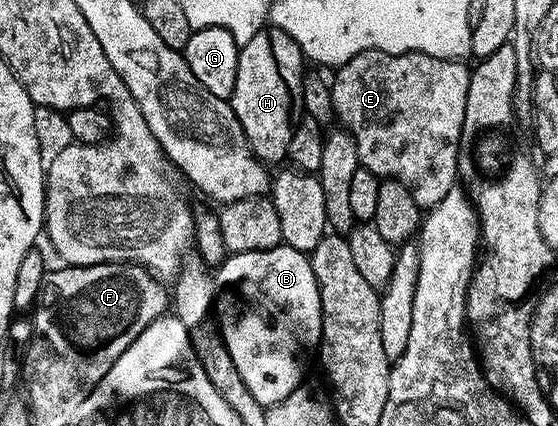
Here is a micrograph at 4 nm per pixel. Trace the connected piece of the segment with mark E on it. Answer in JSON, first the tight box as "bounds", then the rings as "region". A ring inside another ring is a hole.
{"bounds":[330,49,472,207],"region":[[[370,49],[361,55],[353,55],[344,65],[334,70],[334,79],[330,82],[332,103],[335,108],[335,117],[343,120],[342,128],[353,135],[357,143],[357,155],[360,166],[373,171],[381,179],[391,178],[399,180],[412,193],[413,199],[422,207],[434,207],[449,195],[451,189],[456,188],[459,175],[459,158],[461,156],[462,124],[465,121],[466,100],[468,98],[469,83],[472,70],[465,67],[463,61],[450,61],[449,59],[437,59],[433,55],[424,53],[386,53]]]}

